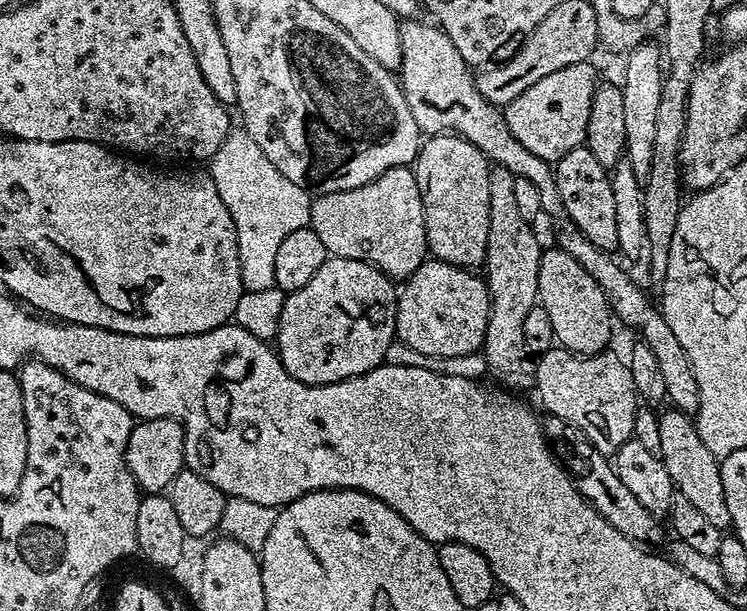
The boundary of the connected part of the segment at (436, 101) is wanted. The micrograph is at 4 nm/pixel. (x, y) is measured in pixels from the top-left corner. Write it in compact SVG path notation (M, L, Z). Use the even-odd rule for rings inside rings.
M408 18L400 25L402 62L398 69L398 79L400 88L404 91L406 106L410 106L410 114L414 114L414 122L418 122L421 133L425 137L455 134L466 138L466 142L478 146L478 150L482 150L482 154L493 165L510 170L515 177L522 176L534 182L534 187L538 189L540 211L545 217L566 217L566 206L562 206L562 194L558 194L553 165L538 158L538 154L530 154L530 150L526 150L526 146L522 146L522 142L514 138L514 134L510 134L503 111L486 98L482 98L482 94L478 94L473 69L462 58L462 54L458 54L458 46L454 46L454 42L450 42L450 38L435 23L427 23L423 24L420 18Z

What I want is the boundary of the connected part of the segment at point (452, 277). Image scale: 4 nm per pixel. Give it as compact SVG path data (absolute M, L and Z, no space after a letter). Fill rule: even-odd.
M425 258L418 270L414 270L414 274L403 281L396 297L396 340L404 343L411 353L421 358L458 358L462 354L480 352L484 347L486 326L490 318L490 298L485 277L476 275L480 274L456 264Z

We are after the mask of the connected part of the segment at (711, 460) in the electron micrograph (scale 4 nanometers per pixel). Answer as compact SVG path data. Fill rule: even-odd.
M669 407L667 411L659 413L658 438L662 446L658 455L666 470L670 470L670 478L679 499L691 502L714 526L721 530L731 529L730 506L726 506L726 490L722 490L720 460L710 454L706 442L702 442L696 429L696 421L689 413L680 412L673 407Z

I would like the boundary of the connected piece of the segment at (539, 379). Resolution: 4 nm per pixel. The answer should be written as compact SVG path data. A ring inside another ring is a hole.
M559 346L545 352L543 356L536 360L536 386L535 395L540 395L540 400L544 403L544 408L548 411L549 417L557 416L573 424L602 455L613 457L616 451L624 443L633 439L634 418L638 407L638 395L635 390L634 378L631 371L623 359L621 361L612 353L612 350L595 352L592 356L578 356L567 352L565 348Z

